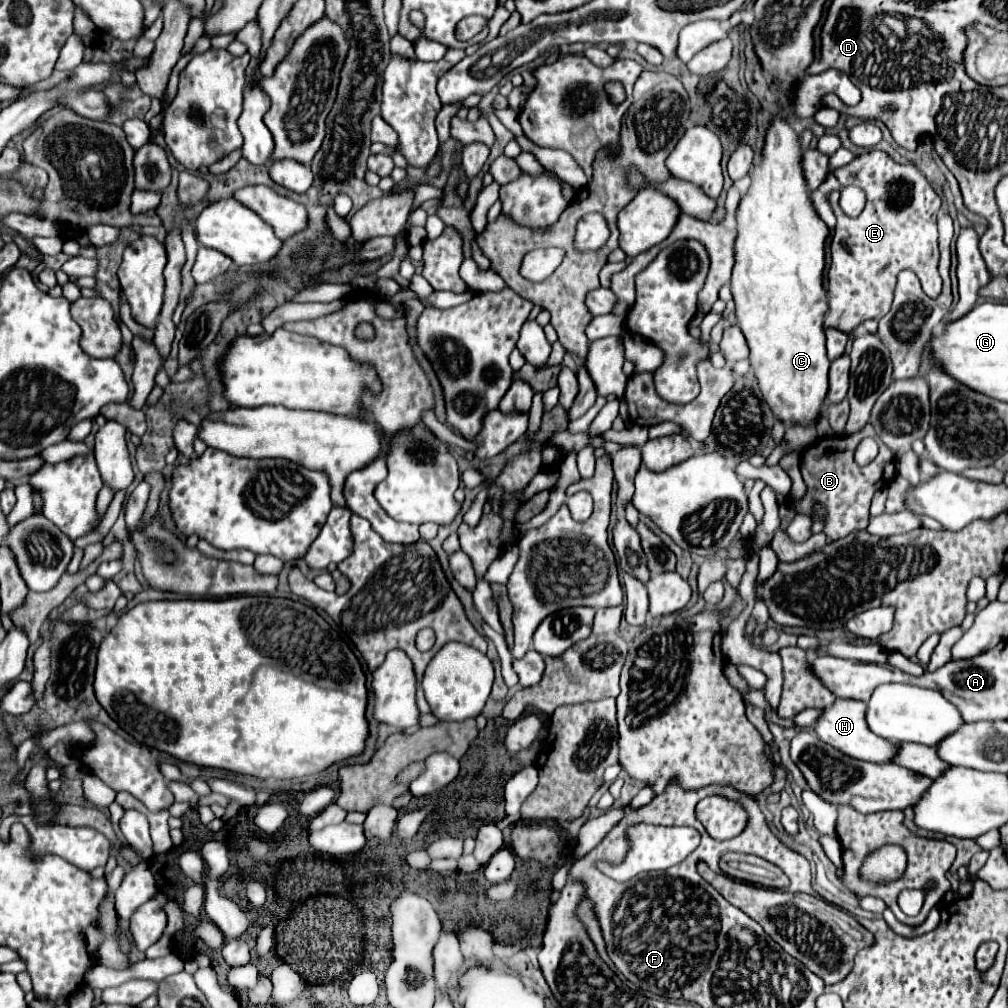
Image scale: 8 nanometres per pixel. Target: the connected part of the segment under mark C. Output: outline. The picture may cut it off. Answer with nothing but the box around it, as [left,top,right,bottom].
[732,117,830,421]

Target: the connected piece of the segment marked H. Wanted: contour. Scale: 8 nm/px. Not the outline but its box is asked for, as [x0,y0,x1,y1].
[816,699,900,763]

